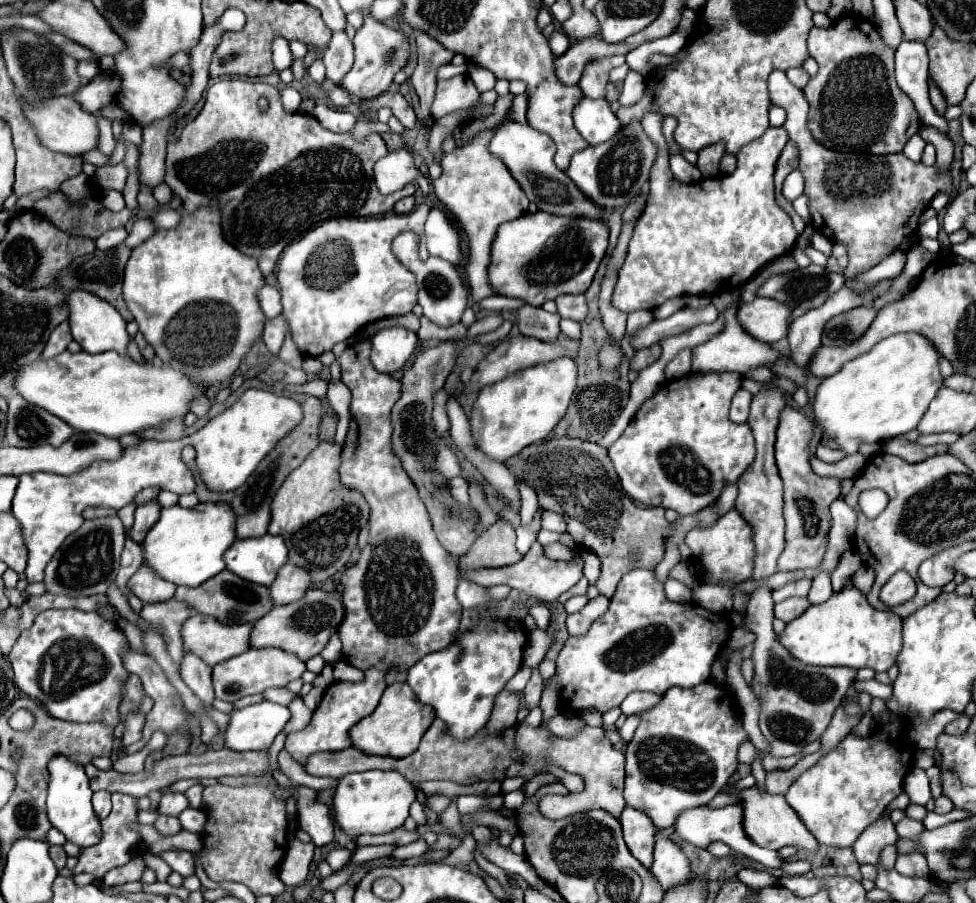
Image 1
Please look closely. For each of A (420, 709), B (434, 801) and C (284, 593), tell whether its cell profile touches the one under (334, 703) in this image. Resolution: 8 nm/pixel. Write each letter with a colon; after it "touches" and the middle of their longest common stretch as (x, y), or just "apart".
A: touches (364, 716)
B: apart
C: apart

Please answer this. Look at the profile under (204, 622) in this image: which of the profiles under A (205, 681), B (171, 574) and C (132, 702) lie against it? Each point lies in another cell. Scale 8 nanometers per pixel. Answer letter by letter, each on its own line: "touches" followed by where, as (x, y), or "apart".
A: touches (199, 656)
B: apart
C: apart

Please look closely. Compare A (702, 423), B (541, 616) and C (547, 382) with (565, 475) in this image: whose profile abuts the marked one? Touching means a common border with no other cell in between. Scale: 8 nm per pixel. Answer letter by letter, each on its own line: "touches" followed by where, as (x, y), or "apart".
A: touches (624, 490)
B: apart
C: touches (523, 449)

